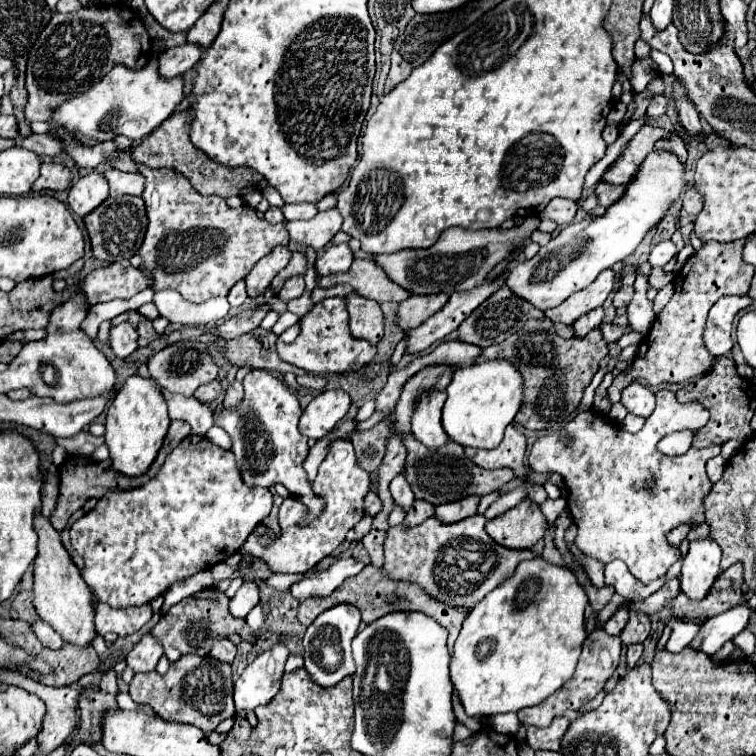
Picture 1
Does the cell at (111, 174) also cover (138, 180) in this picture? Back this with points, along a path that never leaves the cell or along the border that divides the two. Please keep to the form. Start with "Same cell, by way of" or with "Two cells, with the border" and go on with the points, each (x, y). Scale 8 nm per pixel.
Same cell, by way of (123, 183)

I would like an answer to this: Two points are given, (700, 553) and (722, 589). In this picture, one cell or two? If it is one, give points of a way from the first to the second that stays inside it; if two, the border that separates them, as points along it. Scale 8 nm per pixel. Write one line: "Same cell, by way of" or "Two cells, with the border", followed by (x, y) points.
Two cells, with the border (681, 592), (684, 592), (690, 599), (702, 600), (705, 594), (708, 594), (710, 587), (716, 581), (717, 576), (720, 575), (721, 570)

